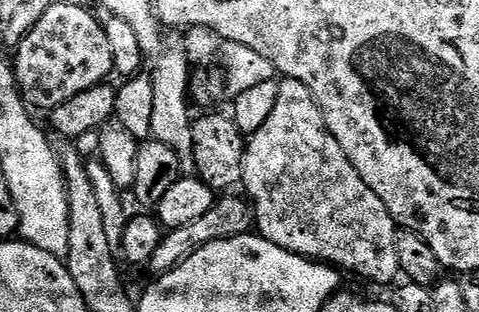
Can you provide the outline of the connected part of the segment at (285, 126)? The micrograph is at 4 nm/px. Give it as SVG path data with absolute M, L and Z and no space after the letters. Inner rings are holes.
M283 77L278 82L276 104L272 107L272 116L268 116L268 120L264 120L264 128L249 135L240 186L241 189L246 189L244 194L253 209L253 221L256 223L257 233L261 237L267 238L272 244L276 244L293 254L298 254L302 258L309 258L319 264L335 267L347 275L349 275L348 273L359 274L360 277L367 278L368 281L375 282L378 286L386 286L394 277L396 279L399 277L398 235L400 230L394 217L390 215L388 208L384 208L384 200L380 200L380 196L376 196L376 192L372 192L372 188L368 188L368 184L364 184L360 172L356 172L356 168L348 160L344 148L340 148L336 136L332 136L332 132L326 127L326 121L320 108L314 103L314 98L308 92L308 88L304 84L300 84L300 80Z

